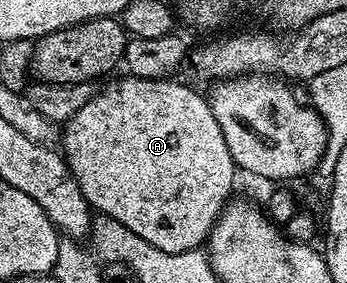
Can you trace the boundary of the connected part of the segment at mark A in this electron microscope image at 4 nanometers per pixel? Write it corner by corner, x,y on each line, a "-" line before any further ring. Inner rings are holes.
131,74
125,75
125,77
125,80
114,81
109,88
104,88
101,92
99,89
86,102
86,106
82,106
82,110
78,110
78,114
74,114
66,121
62,128
63,158
72,171
72,177
78,182
86,202
101,217
122,222
122,226
126,226
126,230
134,230
134,234
138,234
138,238
142,238
151,246
157,247
158,250
168,251
170,254
182,254
183,251
199,249
212,235
212,227
216,224
220,213
223,212
225,204
233,195
232,187
236,184
236,176
238,177
236,163
234,158
230,158
230,150
226,148
226,138
222,136
222,126
218,124
218,118
214,118
212,107
208,104
207,99
203,95
200,97
190,85
179,84
179,79
147,80

